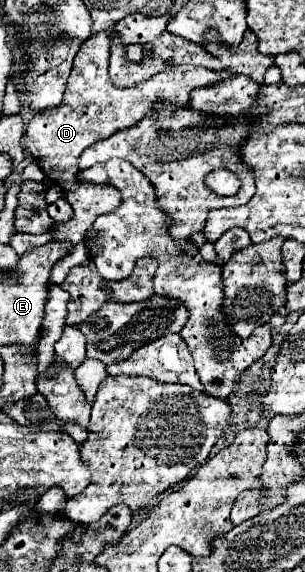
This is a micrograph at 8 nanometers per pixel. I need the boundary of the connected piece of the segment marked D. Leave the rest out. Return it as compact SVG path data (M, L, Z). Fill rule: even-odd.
M107 32L93 34L87 44L77 52L71 76L67 80L67 90L63 102L47 112L37 112L25 132L25 144L37 164L43 168L45 176L61 188L67 196L67 202L73 208L73 216L67 222L55 222L51 230L51 242L77 244L85 238L91 224L101 214L111 214L119 206L119 190L111 184L87 184L79 180L79 156L85 148L95 142L109 138L111 134L135 126L139 120L149 116L157 104L173 104L175 108L185 108L189 94L195 88L213 86L219 82L219 74L207 68L195 66L175 66L165 68L157 76L133 86L133 88L115 88L109 80L109 46L111 40Z

